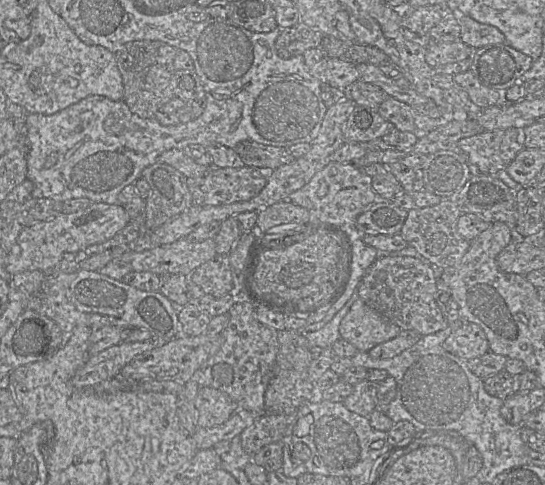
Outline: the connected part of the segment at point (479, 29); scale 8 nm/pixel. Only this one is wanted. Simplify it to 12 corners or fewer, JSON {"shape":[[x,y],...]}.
{"shape":[[460,16],[460,41],[473,49],[504,42],[496,28]]}

